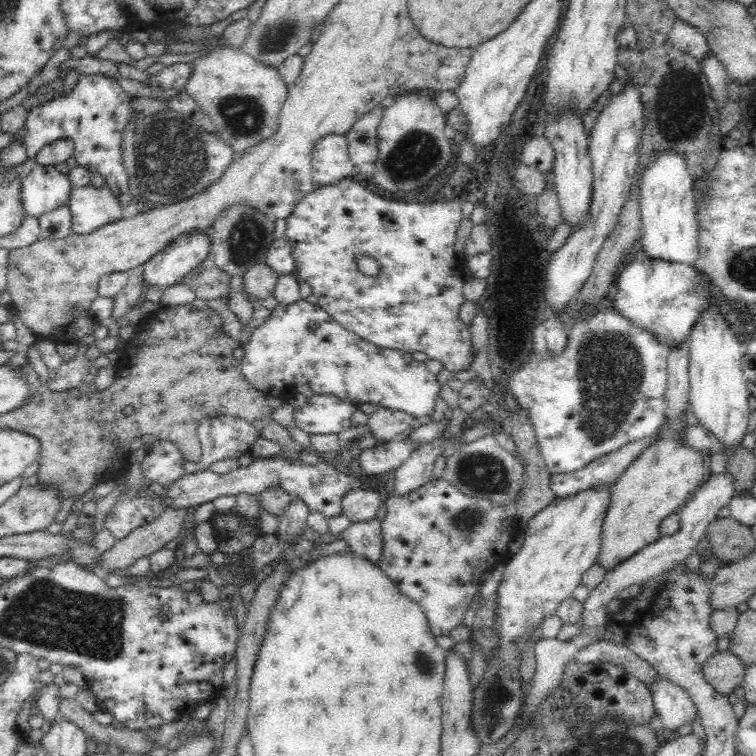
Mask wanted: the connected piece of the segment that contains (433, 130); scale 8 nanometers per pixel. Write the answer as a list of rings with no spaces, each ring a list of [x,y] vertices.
[[[418,92],[397,96],[394,104],[384,110],[378,126],[378,156],[372,175],[380,194],[409,193],[428,184],[436,174],[444,172],[452,160],[453,141],[445,136],[445,113],[435,100]]]

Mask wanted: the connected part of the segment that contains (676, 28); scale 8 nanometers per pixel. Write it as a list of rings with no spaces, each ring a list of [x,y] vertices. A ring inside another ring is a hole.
[[[676,19],[669,37],[677,50],[686,53],[694,60],[700,62],[706,56],[710,56],[710,48],[704,33],[684,20]]]

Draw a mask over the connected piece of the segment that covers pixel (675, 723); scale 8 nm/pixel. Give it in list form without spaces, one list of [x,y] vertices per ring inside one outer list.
[[[662,677],[647,686],[652,693],[654,710],[662,719],[664,729],[677,730],[686,724],[692,724],[698,716],[694,701],[678,685]]]

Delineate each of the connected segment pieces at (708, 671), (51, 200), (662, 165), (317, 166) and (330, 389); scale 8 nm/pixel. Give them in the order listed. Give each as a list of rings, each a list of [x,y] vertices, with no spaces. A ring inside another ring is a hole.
[[[729,649],[727,651],[716,651],[710,656],[704,666],[702,675],[712,685],[716,692],[729,695],[736,686],[742,686],[747,666]]]
[[[37,164],[21,181],[22,194],[20,197],[22,197],[25,216],[39,217],[60,206],[67,205],[73,190],[68,174],[58,171],[52,164]]]
[[[668,149],[657,152],[658,158],[652,159],[639,176],[640,220],[643,228],[641,236],[642,250],[650,259],[662,259],[670,262],[693,265],[699,257],[699,224],[696,216],[696,191],[692,175],[686,167],[686,157]]]
[[[345,134],[325,135],[311,151],[311,175],[315,187],[330,187],[351,175],[354,163],[348,152]]]
[[[302,298],[290,304],[278,303],[264,324],[252,331],[250,340],[243,346],[245,353],[238,366],[244,378],[255,389],[262,391],[266,398],[267,394],[274,392],[278,382],[282,382],[288,388],[296,384],[296,392],[306,398],[313,394],[328,393],[356,405],[374,402],[384,408],[407,412],[415,418],[432,415],[434,412],[436,398],[439,397],[439,384],[437,374],[428,370],[424,361],[414,359],[412,353],[380,348],[359,338],[318,304],[312,305]]]

